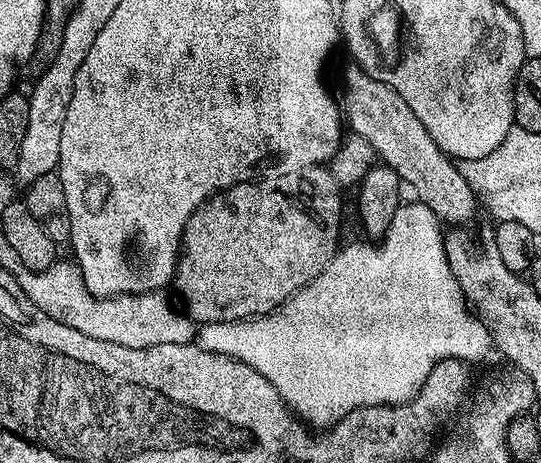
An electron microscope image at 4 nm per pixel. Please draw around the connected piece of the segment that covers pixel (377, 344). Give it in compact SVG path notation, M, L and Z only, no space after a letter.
M413 200L411 204L398 206L391 224L386 228L379 244L372 241L353 242L350 246L342 245L338 249L336 256L299 292L295 292L277 310L272 310L269 314L259 314L251 318L240 318L230 322L206 322L196 331L196 345L201 346L207 352L219 352L223 356L235 359L236 362L247 364L255 368L279 392L281 399L288 404L289 409L301 419L302 423L308 424L313 428L328 428L334 426L347 412L355 408L364 406L396 406L402 400L414 398L421 385L427 380L431 368L435 368L437 362L442 362L448 358L460 358L466 364L474 364L480 358L485 358L491 354L491 343L489 333L483 323L479 321L473 313L470 305L465 300L465 293L459 288L455 276L449 267L447 252L445 251L445 234L443 233L442 223L431 212L431 208L422 206L420 202Z

